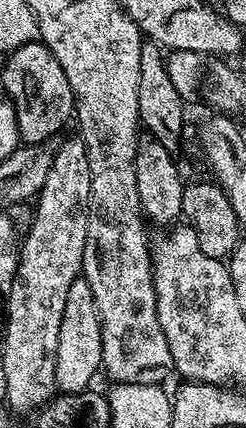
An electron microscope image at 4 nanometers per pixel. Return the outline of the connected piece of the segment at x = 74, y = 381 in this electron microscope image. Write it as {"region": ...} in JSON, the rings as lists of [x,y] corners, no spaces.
{"region":[[[79,276],[71,283],[71,291],[67,291],[67,303],[63,307],[63,323],[59,323],[59,347],[55,359],[56,388],[61,393],[83,393],[90,388],[93,376],[99,373],[101,363],[101,324],[97,318],[97,308],[91,287],[85,276]]]}

